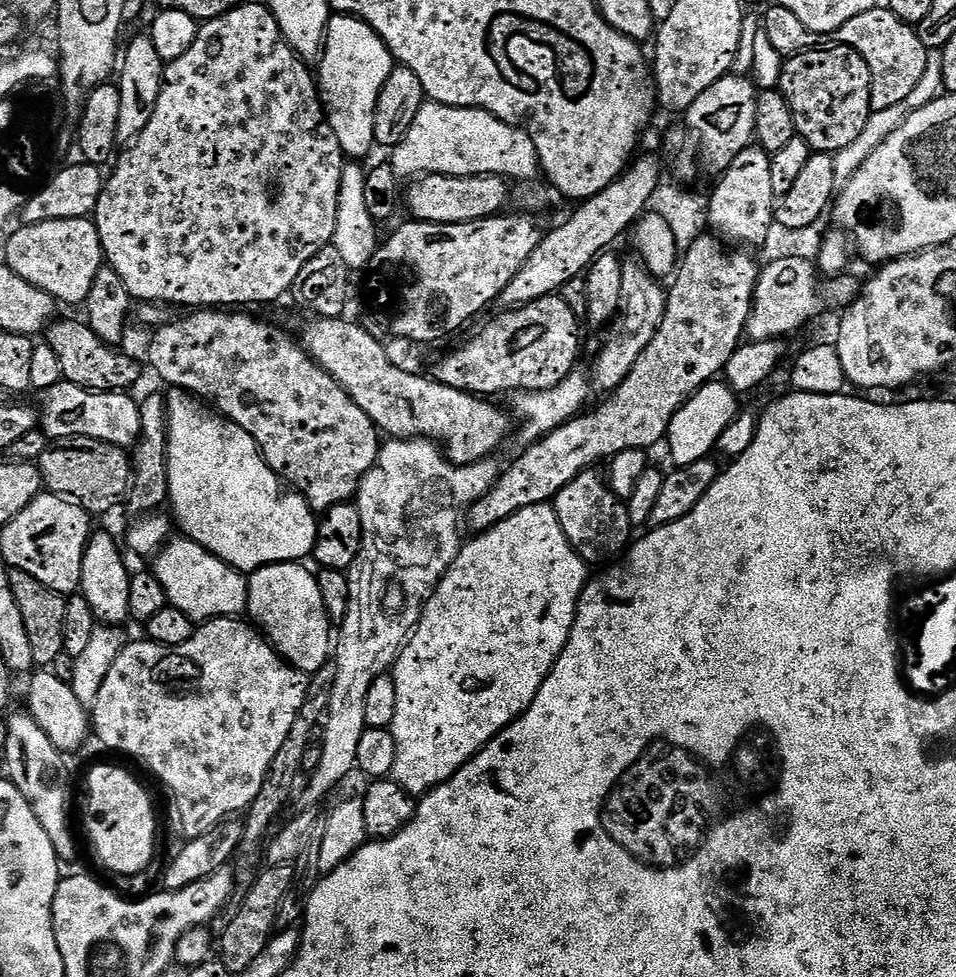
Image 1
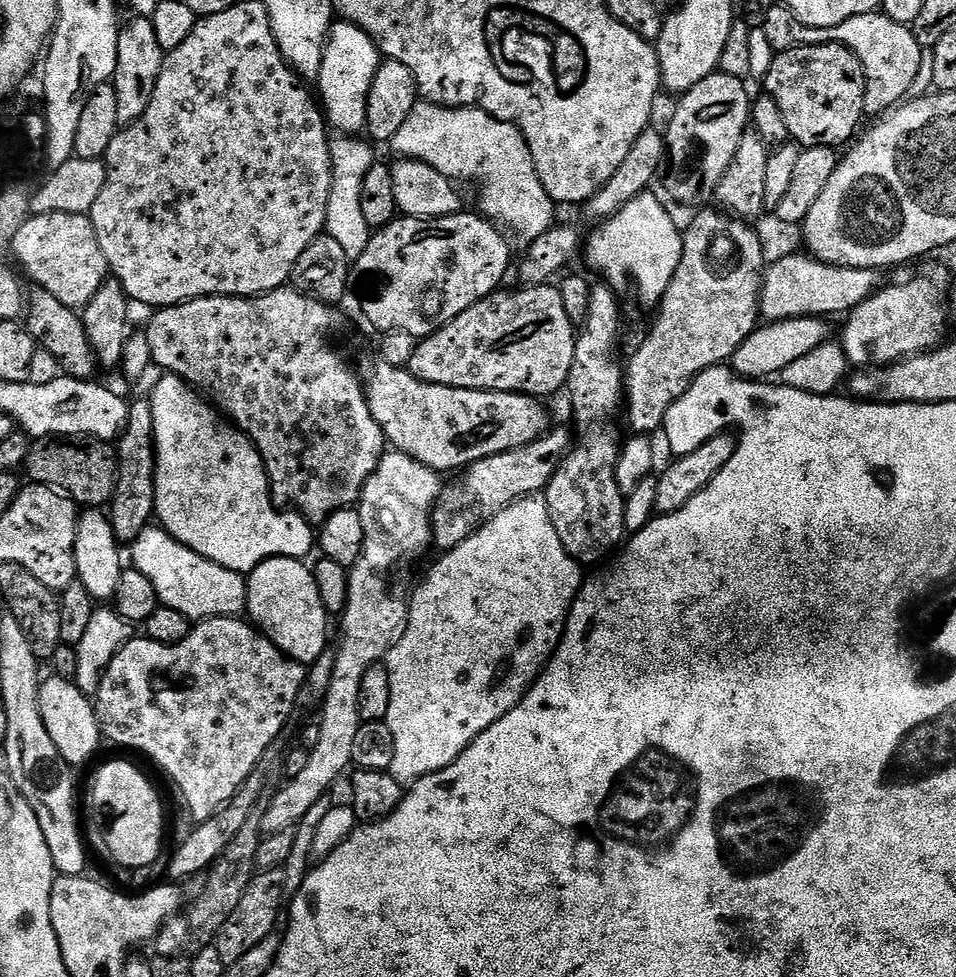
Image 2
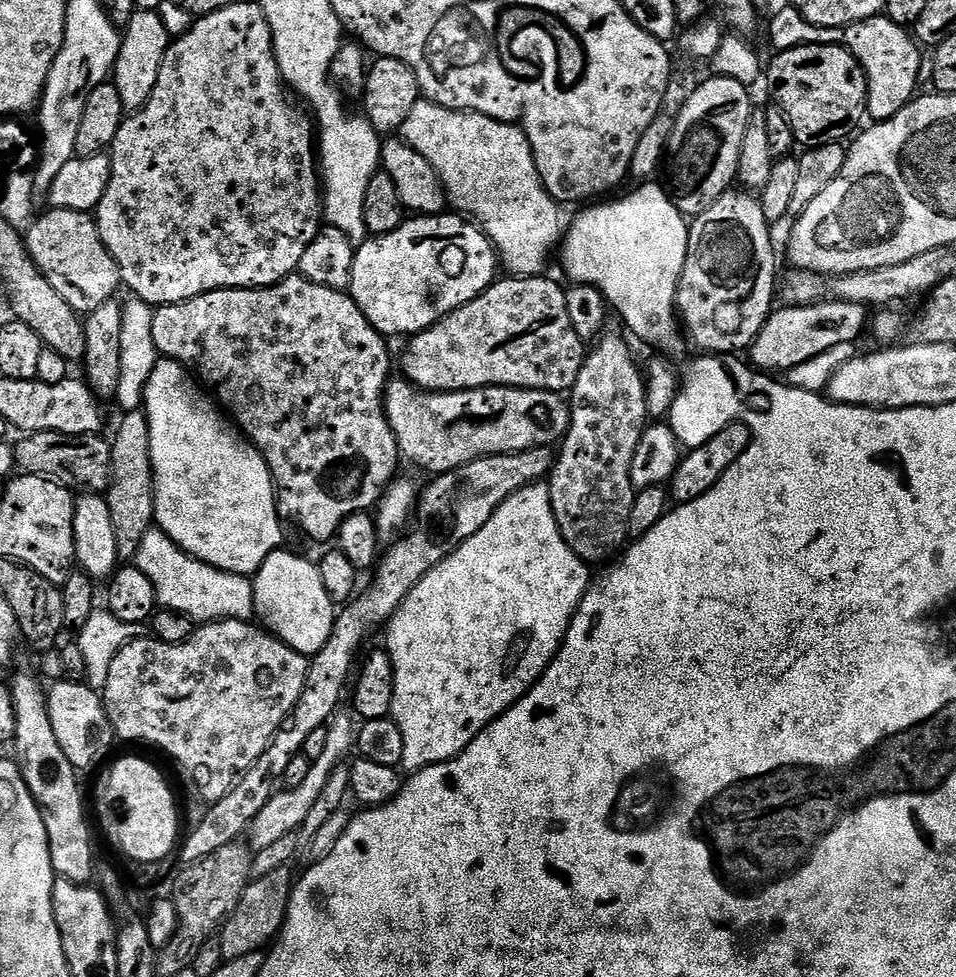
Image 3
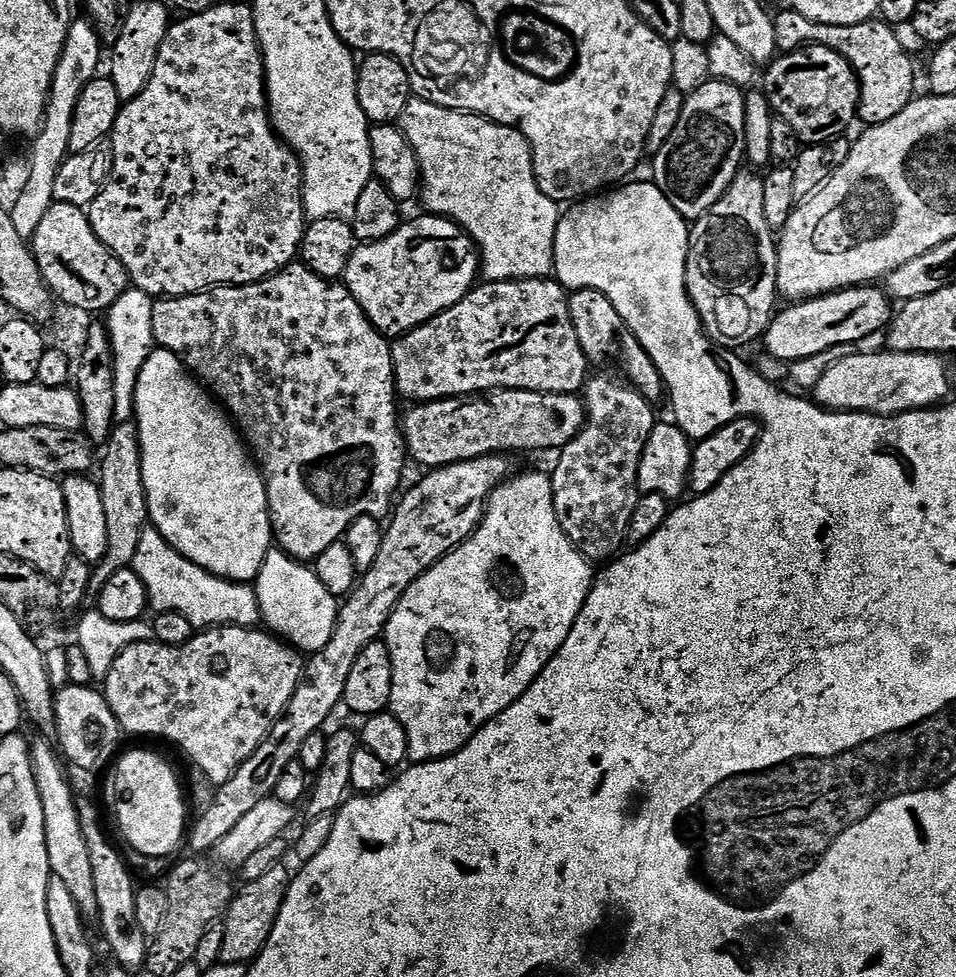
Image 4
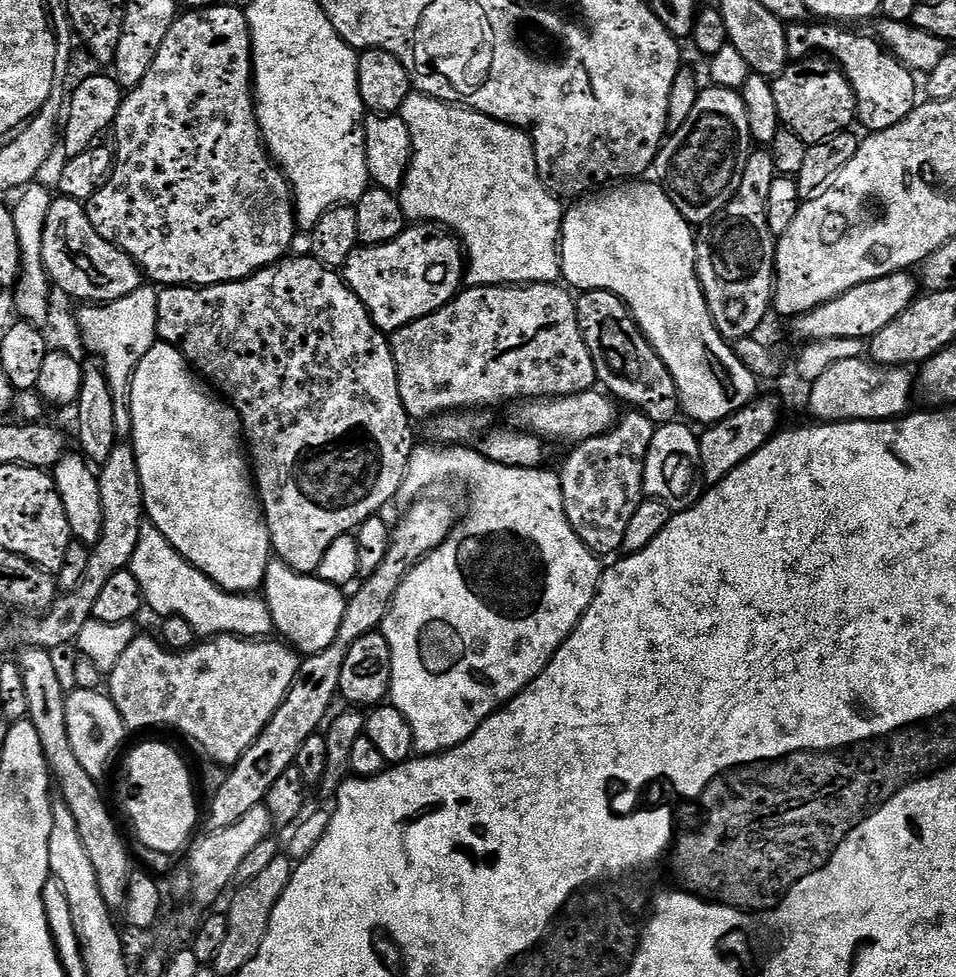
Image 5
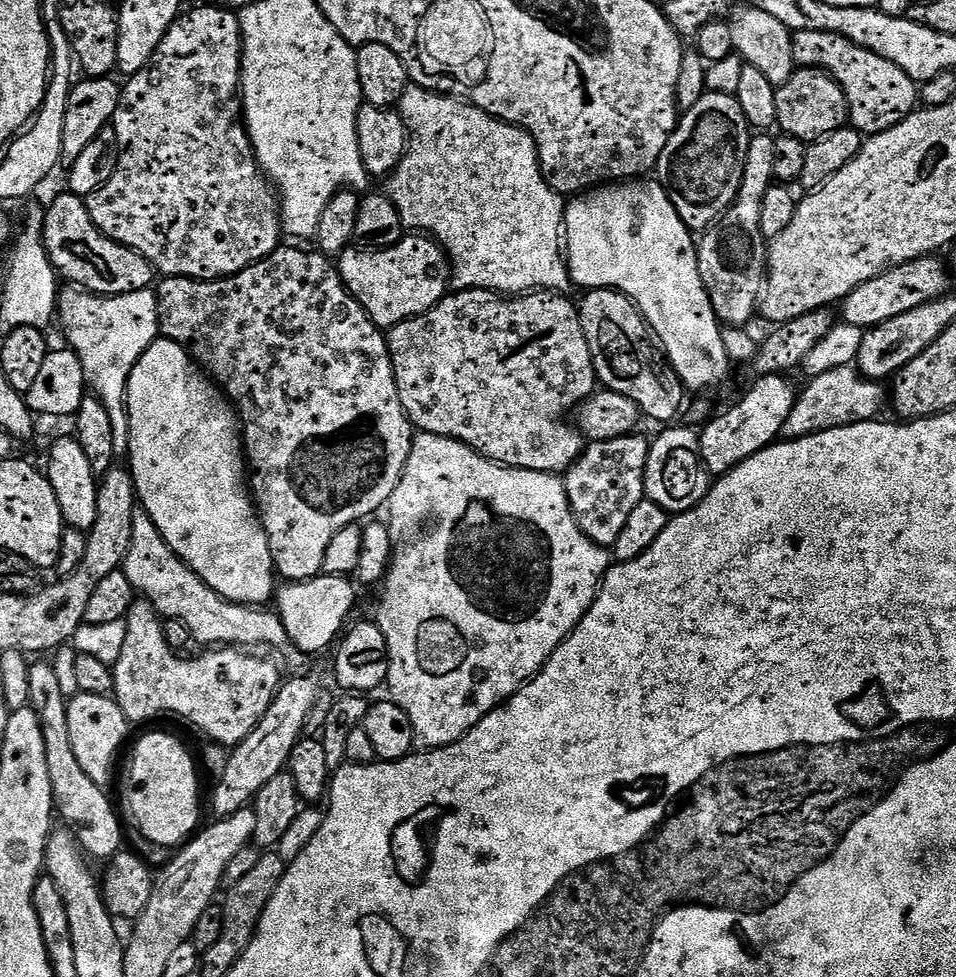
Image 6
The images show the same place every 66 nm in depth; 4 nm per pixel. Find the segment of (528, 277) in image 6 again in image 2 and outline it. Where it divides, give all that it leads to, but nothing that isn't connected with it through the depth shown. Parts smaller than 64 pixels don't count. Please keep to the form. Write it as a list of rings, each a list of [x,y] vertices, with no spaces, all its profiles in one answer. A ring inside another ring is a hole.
[[[417,102],[414,110],[410,110],[410,118],[406,118],[402,130],[394,134],[390,148],[397,152],[395,154],[397,157],[425,160],[427,164],[434,166],[434,170],[450,177],[454,182],[469,180],[470,183],[477,184],[480,187],[479,211],[493,224],[507,230],[513,237],[516,235],[520,240],[525,242],[537,240],[553,227],[557,219],[555,218],[558,212],[557,205],[552,203],[552,199],[546,194],[538,178],[538,170],[532,161],[530,146],[520,129],[515,123],[494,118],[483,112],[481,108],[446,108],[442,104]]]

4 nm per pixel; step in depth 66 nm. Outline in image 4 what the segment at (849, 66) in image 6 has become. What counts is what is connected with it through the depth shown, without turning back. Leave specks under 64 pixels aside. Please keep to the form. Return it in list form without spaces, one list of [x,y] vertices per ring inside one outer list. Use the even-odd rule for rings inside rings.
[[[793,10],[775,13],[774,16],[774,42],[781,53],[794,52],[809,44],[821,44],[842,54],[842,58],[850,62],[860,79],[858,116],[868,126],[890,122],[894,114],[902,114],[904,107],[914,99],[915,92],[912,91],[916,88],[916,68],[896,32],[893,25],[884,23],[880,18],[858,25],[822,25]]]

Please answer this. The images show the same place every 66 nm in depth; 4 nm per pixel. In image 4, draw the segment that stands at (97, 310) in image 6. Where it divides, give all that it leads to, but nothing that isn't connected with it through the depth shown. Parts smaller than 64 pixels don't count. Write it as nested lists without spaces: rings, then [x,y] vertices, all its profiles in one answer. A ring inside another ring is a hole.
[[[129,287],[118,302],[114,302],[106,313],[106,327],[114,350],[114,418],[117,424],[133,419],[136,406],[138,374],[146,366],[146,358],[154,351],[152,338],[153,297],[142,290]]]

